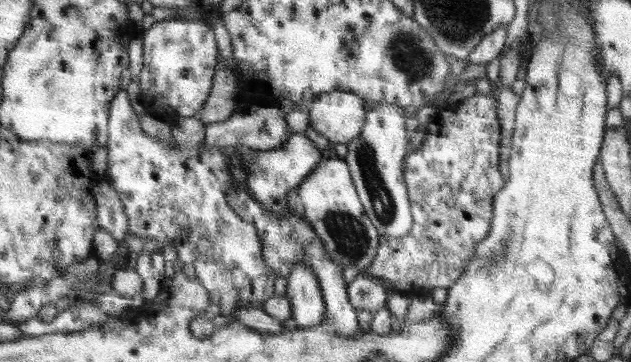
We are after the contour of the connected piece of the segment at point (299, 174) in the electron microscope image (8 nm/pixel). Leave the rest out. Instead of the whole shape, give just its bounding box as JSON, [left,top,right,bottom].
[243,133,321,216]

